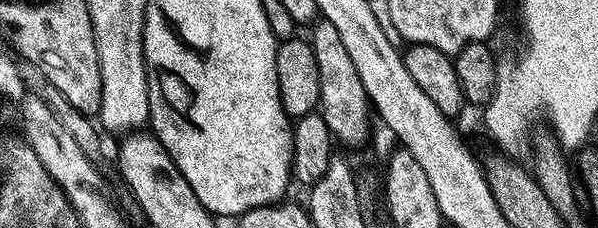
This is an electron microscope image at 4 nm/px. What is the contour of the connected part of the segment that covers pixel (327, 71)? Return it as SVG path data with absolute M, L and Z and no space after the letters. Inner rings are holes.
M321 20L313 28L311 45L315 52L315 62L319 68L319 84L321 85L319 111L321 116L326 121L332 137L338 143L341 141L345 146L361 146L365 142L366 145L371 138L369 94L359 80L359 72L355 72L355 64L351 62L351 56L347 56L347 48L343 46L343 40L339 40L339 32L335 32L335 24Z

